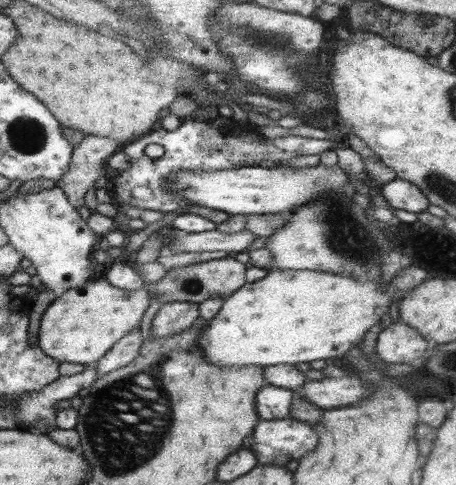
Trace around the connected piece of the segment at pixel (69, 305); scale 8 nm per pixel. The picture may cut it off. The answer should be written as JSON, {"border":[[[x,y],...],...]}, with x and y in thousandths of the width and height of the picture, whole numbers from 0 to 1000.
{"border":[[[221,575],[195,577],[173,594],[132,600],[125,619],[118,619],[94,645],[83,680],[83,709],[101,734],[129,748],[156,746],[197,755],[211,751],[235,726],[243,724],[248,711],[268,701],[270,693],[279,693],[279,685],[287,689],[292,680],[307,676],[314,647],[331,627],[331,608],[336,606],[320,592],[276,600]]]}

